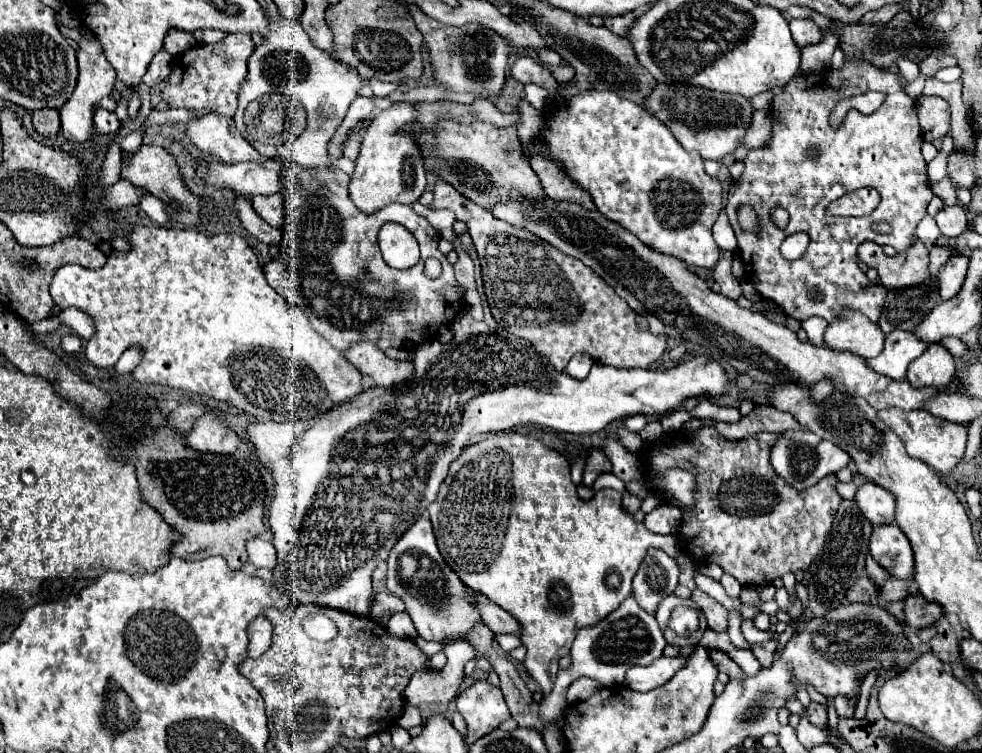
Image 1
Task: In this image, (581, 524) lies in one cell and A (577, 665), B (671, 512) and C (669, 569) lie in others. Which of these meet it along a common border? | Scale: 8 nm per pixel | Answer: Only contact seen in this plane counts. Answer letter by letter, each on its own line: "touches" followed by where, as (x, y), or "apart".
A: touches (597, 622)
B: touches (652, 531)
C: touches (643, 560)

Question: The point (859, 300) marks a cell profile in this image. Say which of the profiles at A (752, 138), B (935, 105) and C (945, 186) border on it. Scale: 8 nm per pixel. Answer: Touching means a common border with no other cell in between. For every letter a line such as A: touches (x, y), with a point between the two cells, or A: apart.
A: touches (770, 134)
B: touches (918, 121)
C: touches (931, 189)

